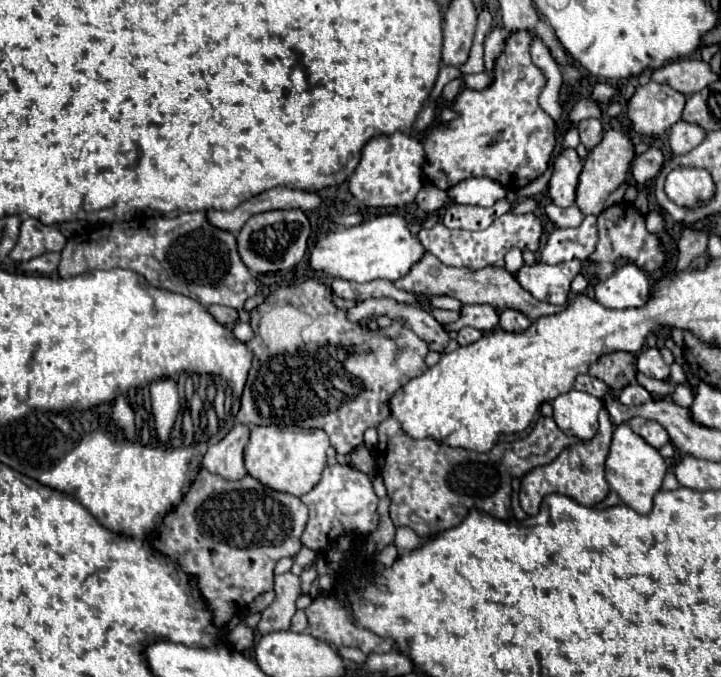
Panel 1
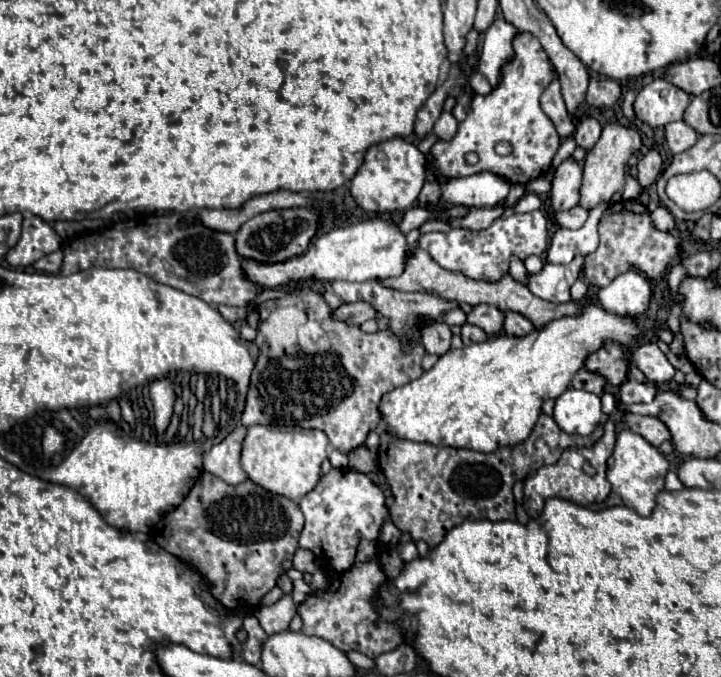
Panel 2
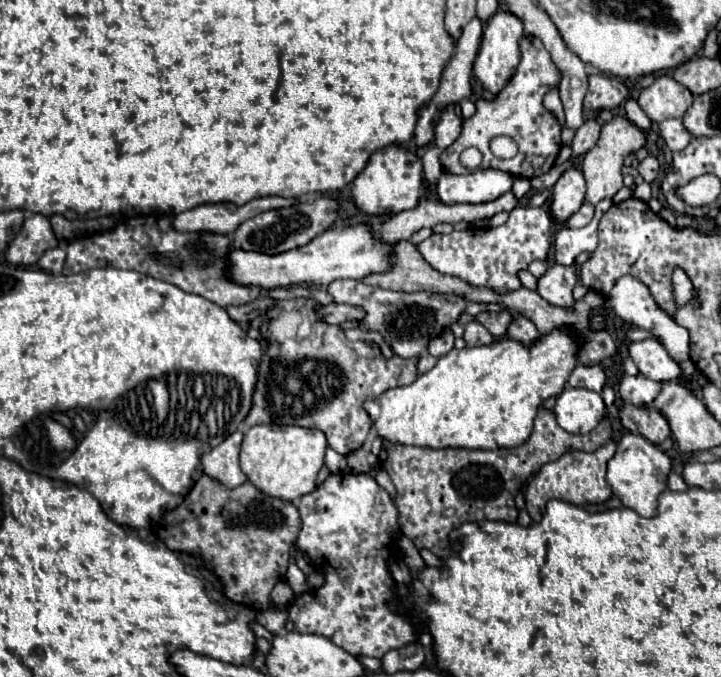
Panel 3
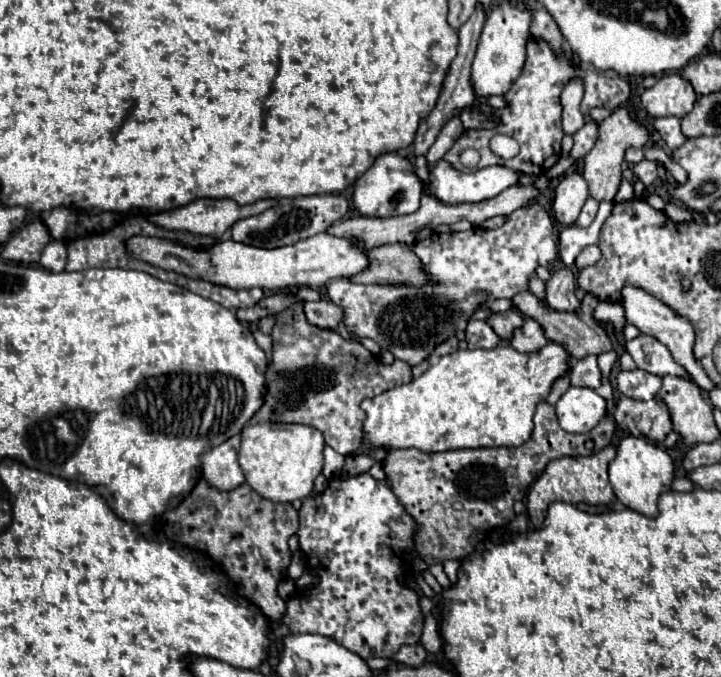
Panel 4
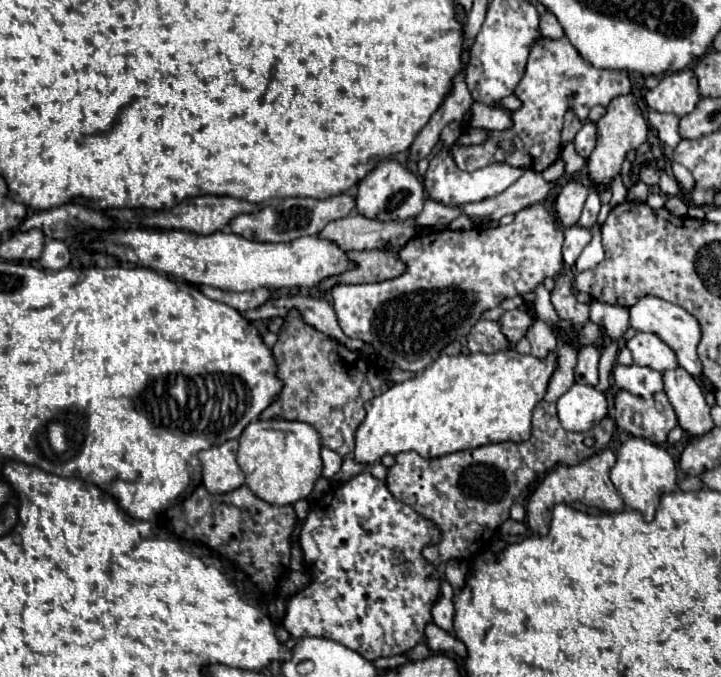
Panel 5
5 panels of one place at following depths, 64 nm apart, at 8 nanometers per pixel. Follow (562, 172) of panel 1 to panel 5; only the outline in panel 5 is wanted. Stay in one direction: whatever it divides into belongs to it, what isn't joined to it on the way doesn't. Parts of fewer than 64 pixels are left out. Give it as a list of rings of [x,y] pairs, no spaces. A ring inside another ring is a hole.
[[[570,180],[560,188],[558,198],[556,198],[556,214],[558,214],[558,220],[566,228],[578,224],[578,218],[582,214],[582,206],[588,194],[590,194],[590,188],[586,188],[578,180]]]

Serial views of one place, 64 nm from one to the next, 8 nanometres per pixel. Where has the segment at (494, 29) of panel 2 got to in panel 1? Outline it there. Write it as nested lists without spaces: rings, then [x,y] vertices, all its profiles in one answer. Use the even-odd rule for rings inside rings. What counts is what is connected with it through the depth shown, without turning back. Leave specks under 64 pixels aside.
[[[492,28],[492,32],[488,34],[486,38],[486,44],[484,44],[484,66],[486,66],[486,72],[492,76],[492,70],[494,70],[494,62],[496,62],[496,56],[500,56],[500,52],[504,50],[504,40],[508,38],[508,30],[504,28]]]

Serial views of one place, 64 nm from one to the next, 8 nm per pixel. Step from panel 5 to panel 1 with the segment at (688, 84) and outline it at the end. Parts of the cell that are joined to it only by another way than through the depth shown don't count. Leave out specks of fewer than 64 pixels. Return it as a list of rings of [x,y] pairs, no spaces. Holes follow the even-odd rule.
[[[648,82],[638,86],[632,98],[626,102],[626,114],[632,122],[632,130],[644,136],[664,134],[682,116],[686,98],[666,84]]]

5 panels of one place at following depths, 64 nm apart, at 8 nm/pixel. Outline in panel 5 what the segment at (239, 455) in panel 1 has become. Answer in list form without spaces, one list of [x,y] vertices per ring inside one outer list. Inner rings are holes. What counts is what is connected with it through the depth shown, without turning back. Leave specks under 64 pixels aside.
[[[228,440],[220,446],[200,452],[204,486],[212,494],[224,494],[244,484],[244,472],[236,462],[238,440]]]

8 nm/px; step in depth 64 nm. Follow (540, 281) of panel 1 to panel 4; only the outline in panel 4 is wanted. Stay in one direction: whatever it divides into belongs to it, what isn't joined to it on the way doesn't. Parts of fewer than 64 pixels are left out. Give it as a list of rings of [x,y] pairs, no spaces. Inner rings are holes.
[[[562,266],[558,270],[552,270],[544,286],[546,286],[546,302],[550,308],[562,312],[578,312],[580,302],[574,298],[576,280],[570,268]]]

